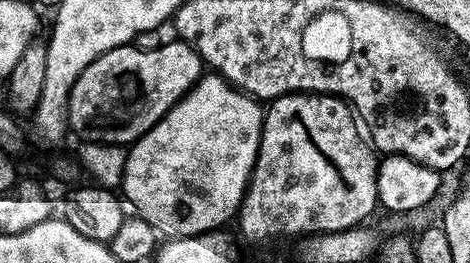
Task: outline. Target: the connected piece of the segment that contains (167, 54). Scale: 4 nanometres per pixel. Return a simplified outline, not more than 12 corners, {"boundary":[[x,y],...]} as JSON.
{"boundary":[[181,40],[104,52],[76,80],[71,131],[133,144],[204,73]]}

